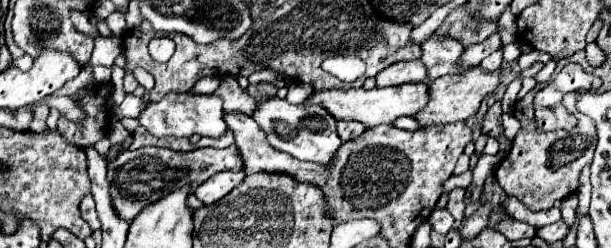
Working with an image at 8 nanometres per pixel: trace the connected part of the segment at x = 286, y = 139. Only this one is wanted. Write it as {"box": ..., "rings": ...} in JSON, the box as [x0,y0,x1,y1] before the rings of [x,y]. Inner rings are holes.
{"box":[252,96,342,164],"rings":[[[270,96],[256,102],[252,118],[266,132],[272,148],[286,152],[298,160],[328,164],[338,146],[342,144],[342,140],[336,134],[336,118],[328,110],[322,110],[322,106],[290,104],[286,98]]]}

